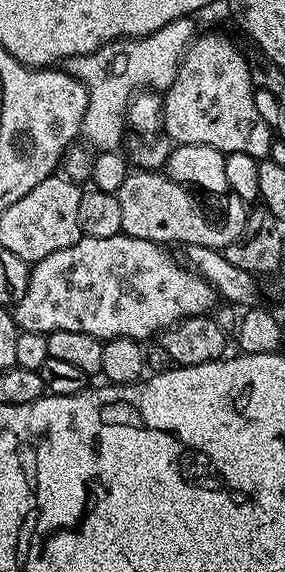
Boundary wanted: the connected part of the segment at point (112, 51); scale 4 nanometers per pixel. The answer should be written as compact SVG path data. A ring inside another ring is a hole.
M192 16L180 17L146 37L123 37L93 53L64 62L64 72L71 74L87 91L87 111L80 132L84 144L97 153L112 153L122 148L130 101L142 91L164 91L171 87L179 63L195 36L193 21Z

